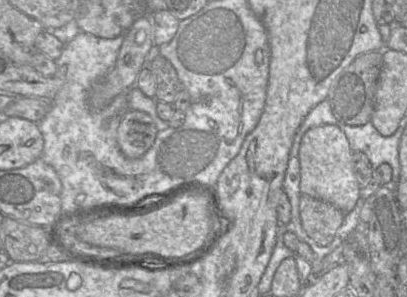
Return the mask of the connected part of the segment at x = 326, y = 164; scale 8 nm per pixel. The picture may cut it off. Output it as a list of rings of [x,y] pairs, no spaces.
[[[321,125],[307,130],[300,143],[300,192],[331,203],[344,214],[355,207],[360,198],[360,185],[353,171],[349,141],[344,132],[335,125]]]

